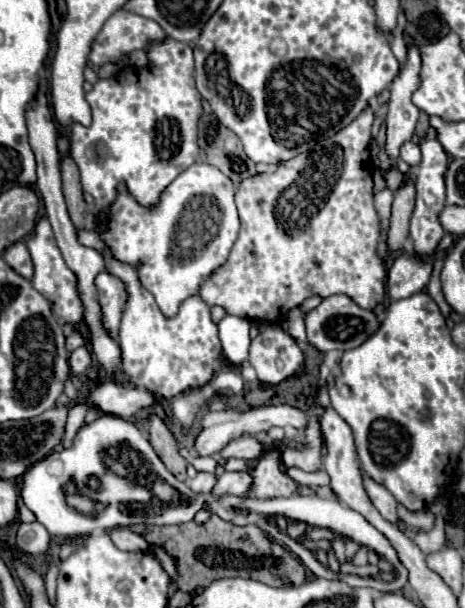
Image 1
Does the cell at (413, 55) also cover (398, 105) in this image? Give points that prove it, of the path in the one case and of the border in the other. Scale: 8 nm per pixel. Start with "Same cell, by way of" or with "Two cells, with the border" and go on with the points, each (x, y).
Same cell, by way of (407, 80)

